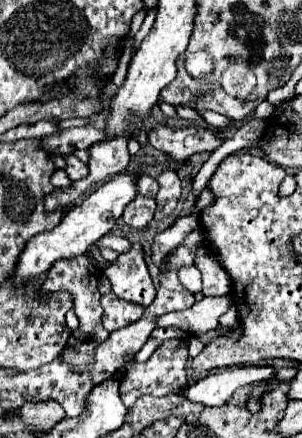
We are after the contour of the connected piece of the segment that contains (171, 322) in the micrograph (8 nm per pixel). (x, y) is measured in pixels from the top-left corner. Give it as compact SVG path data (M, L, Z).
M228 296L220 298L202 298L200 302L194 302L194 306L180 310L180 312L168 312L162 314L158 326L174 326L184 330L186 334L204 334L212 332L218 326L218 318L232 306Z

